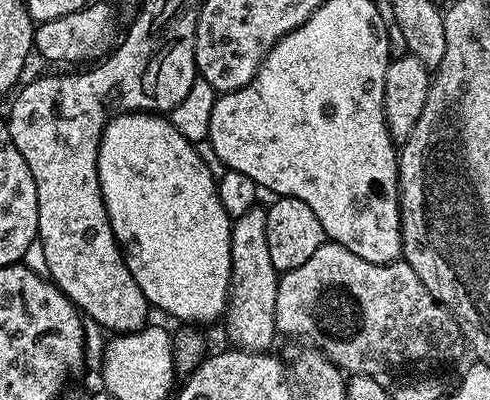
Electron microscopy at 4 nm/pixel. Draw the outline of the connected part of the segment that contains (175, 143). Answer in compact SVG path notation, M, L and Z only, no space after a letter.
M141 112L113 115L102 130L98 179L122 258L151 307L179 318L182 324L219 321L226 313L226 299L230 296L232 219L220 204L217 181L197 154L195 143L185 139L169 117Z

